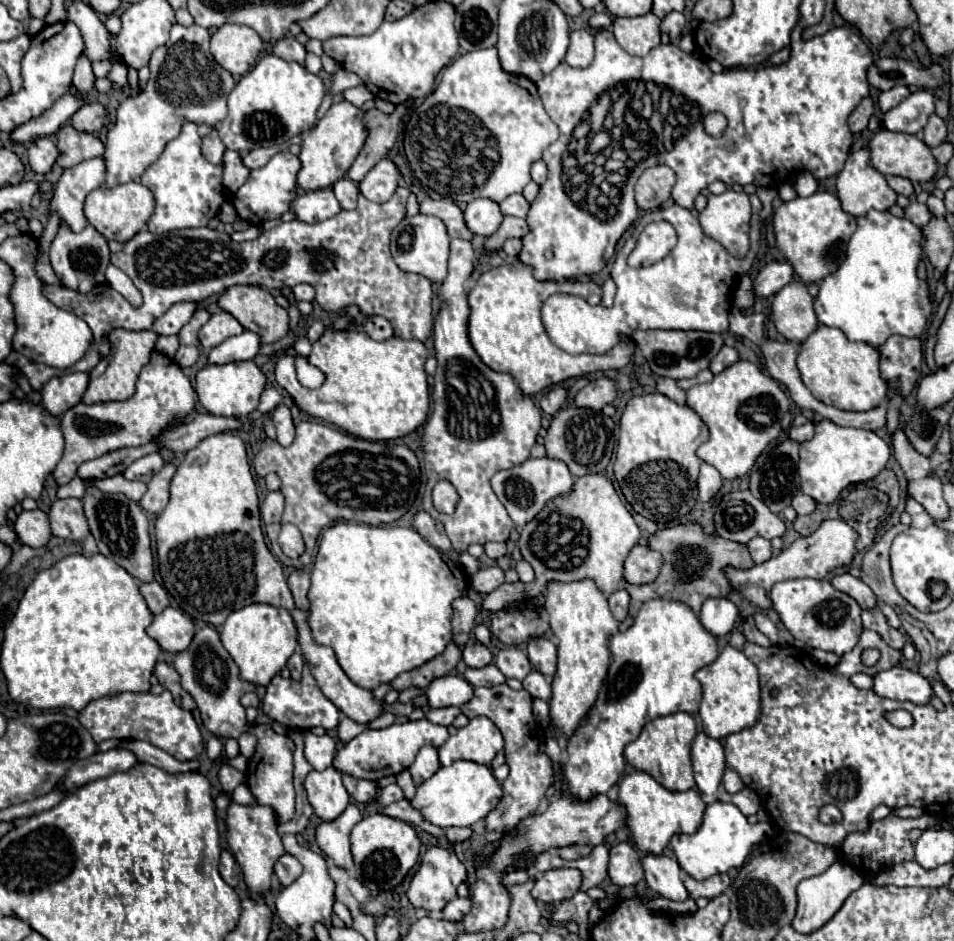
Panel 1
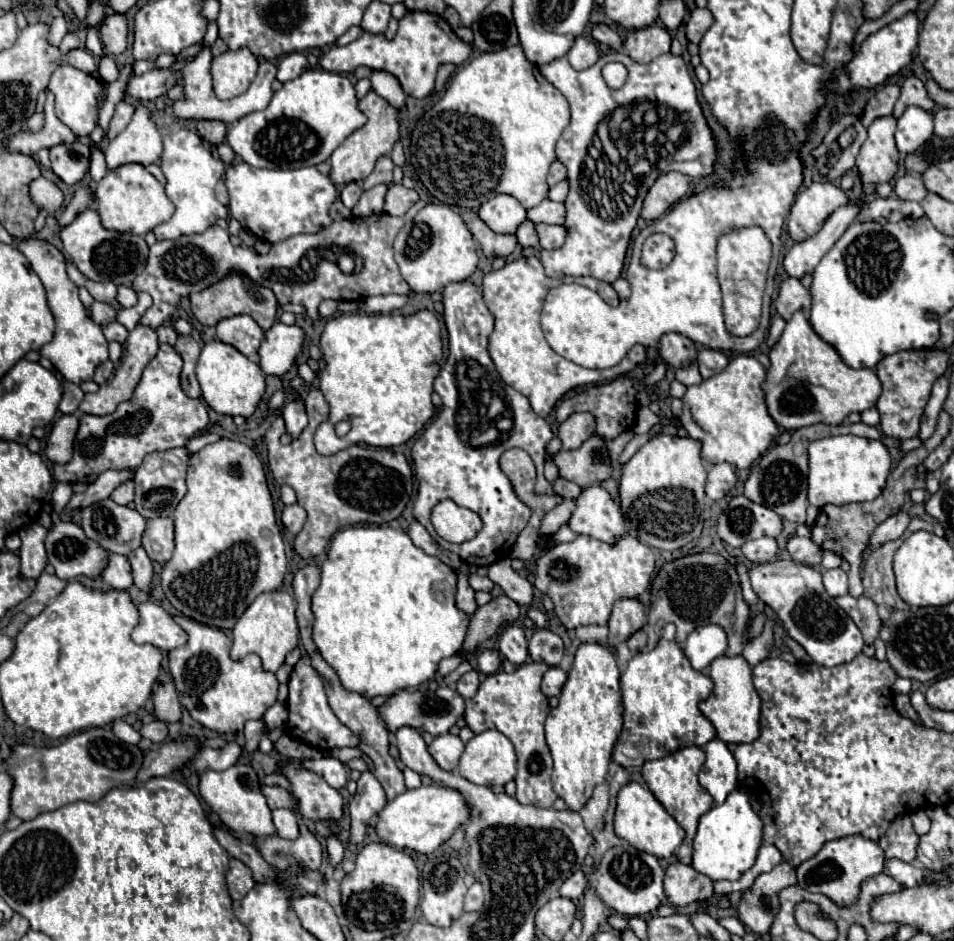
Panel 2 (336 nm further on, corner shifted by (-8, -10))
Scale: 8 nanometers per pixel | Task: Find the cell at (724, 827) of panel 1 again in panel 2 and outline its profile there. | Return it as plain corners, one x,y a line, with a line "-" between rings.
742,789
732,791
728,799
722,805
712,807
708,813
700,817
698,833
694,837
694,855
692,855
692,867
710,877
712,881
736,881
746,873
758,855
758,849
762,845
762,821
754,813
748,795

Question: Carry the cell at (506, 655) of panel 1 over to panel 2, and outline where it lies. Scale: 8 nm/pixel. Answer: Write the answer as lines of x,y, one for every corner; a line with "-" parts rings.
510,625
500,635
500,653
504,659
508,659
512,665
524,665
528,661
528,645
524,637
524,629
518,625

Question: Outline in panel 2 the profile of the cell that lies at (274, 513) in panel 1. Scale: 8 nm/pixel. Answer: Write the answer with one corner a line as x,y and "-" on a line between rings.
298,503
284,507
284,511
282,511
282,525
284,525
290,533
296,535
296,533
302,529
304,521
306,521
306,511
304,511

